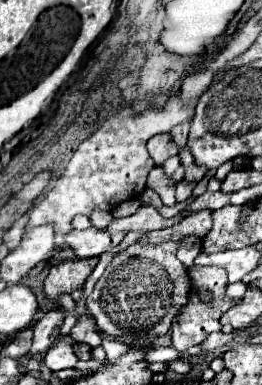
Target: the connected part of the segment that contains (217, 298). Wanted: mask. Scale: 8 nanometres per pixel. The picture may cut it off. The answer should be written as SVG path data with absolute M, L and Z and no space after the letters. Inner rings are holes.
M190 266L186 268L190 274L190 298L186 302L186 306L182 308L182 314L178 314L178 318L174 318L172 322L172 346L178 352L188 350L190 346L200 344L202 340L206 340L208 334L218 332L222 328L220 324L220 316L230 308L240 304L240 298L230 298L226 296L226 286L228 286L228 278L226 278L226 270L218 268L218 266Z

